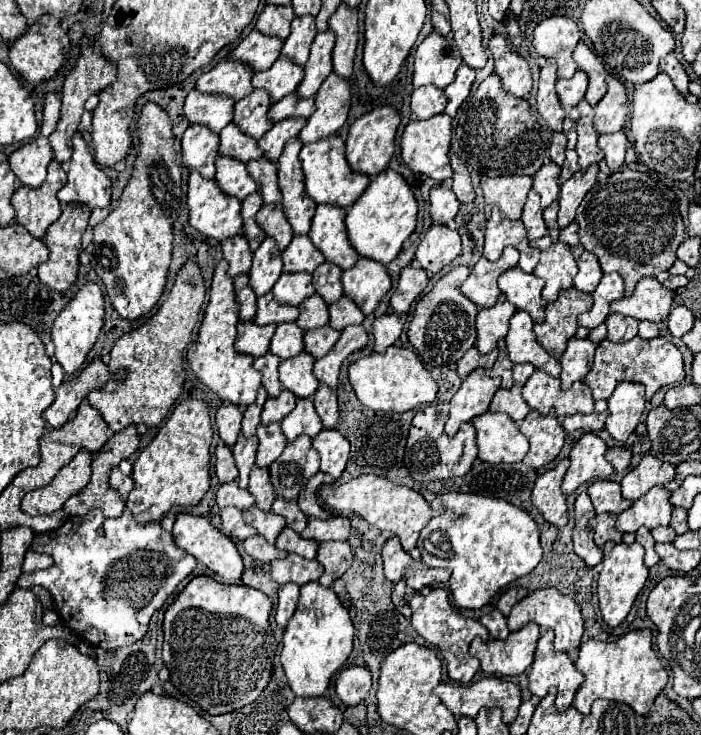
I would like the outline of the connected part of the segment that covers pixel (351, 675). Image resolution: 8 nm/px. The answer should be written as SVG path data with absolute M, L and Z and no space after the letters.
M347 666L335 680L337 696L349 706L359 704L367 696L369 688L371 688L371 672L367 670L367 666Z

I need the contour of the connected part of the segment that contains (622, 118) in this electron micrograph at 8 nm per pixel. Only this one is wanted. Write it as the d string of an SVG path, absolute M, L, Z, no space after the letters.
M609 76L607 78L607 94L603 96L603 100L595 106L595 128L597 132L619 132L623 130L627 116L629 116L629 108L627 108L627 92L625 86L621 84L619 78Z

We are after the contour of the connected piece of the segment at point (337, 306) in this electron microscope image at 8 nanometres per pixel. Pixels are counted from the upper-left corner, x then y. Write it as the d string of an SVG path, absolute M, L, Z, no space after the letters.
M345 294L339 298L339 302L333 302L329 306L329 326L335 330L343 330L349 324L359 324L363 322L363 312L355 306L355 302L351 302L351 298L347 298Z

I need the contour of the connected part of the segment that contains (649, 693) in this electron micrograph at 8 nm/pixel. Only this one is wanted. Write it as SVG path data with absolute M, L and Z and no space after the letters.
M645 628L645 630L631 630L629 634L621 636L615 642L599 642L599 640L583 642L575 666L585 676L585 682L577 690L573 706L581 714L587 714L591 710L593 700L605 698L605 700L623 702L631 706L635 714L645 716L651 710L655 698L661 694L661 690L667 684L667 670L657 658L651 640L653 634L651 630Z

